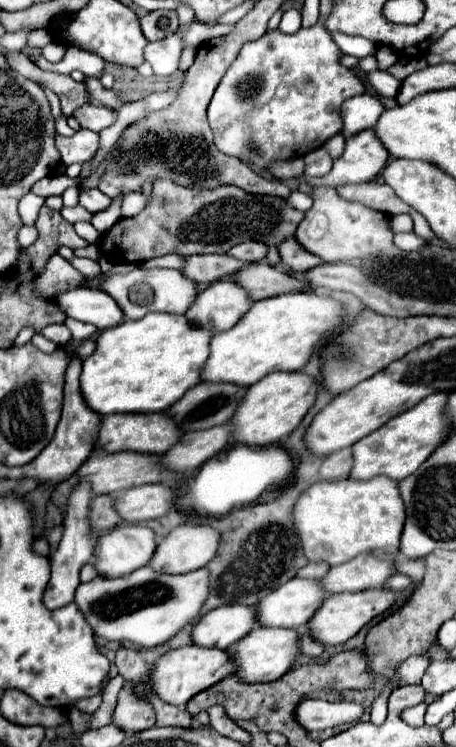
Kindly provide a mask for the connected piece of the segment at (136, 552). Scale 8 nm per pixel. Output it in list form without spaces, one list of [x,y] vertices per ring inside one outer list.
[[[120,524],[120,526],[108,530],[106,534],[98,536],[98,540],[94,540],[92,566],[96,568],[98,576],[102,576],[102,578],[124,576],[128,572],[134,572],[136,568],[146,566],[148,560],[152,558],[154,550],[156,550],[156,536],[150,528],[140,526],[140,524]]]

